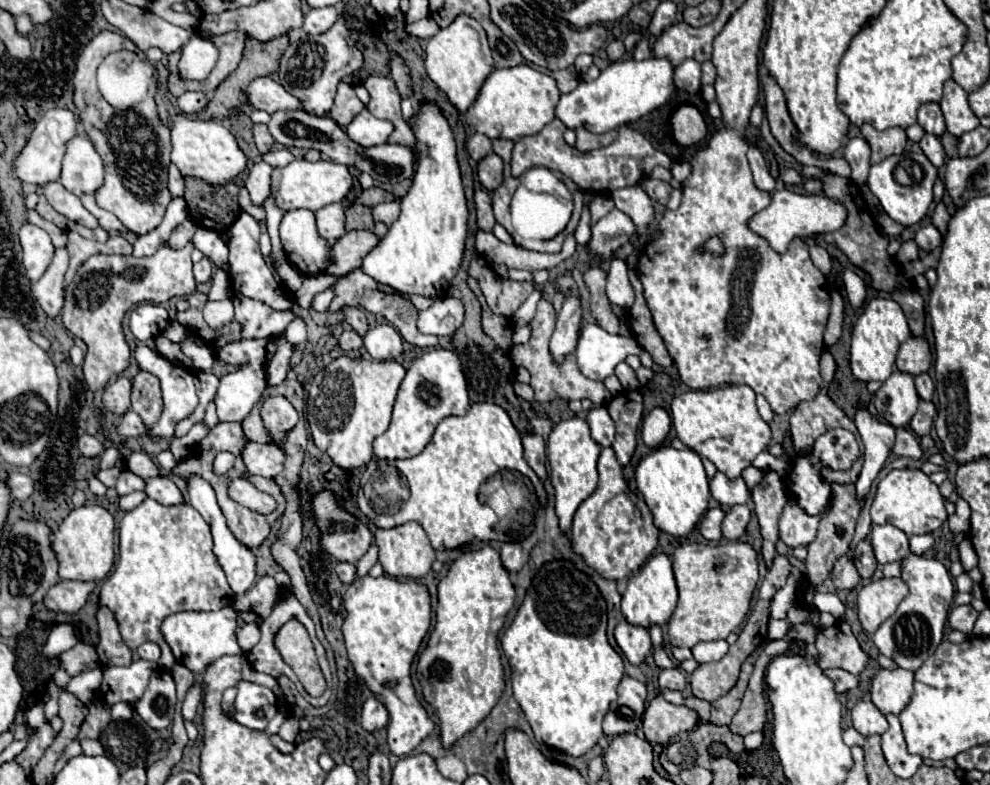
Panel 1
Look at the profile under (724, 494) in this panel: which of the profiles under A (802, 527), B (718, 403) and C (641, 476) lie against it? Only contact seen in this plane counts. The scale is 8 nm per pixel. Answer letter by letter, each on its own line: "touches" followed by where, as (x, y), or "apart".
A: apart
B: touches (726, 475)
C: touches (709, 487)

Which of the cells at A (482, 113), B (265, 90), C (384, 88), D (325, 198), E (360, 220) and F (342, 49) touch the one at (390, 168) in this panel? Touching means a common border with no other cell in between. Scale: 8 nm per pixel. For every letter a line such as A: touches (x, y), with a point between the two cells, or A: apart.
A: apart
B: touches (287, 110)
C: touches (400, 145)
D: touches (335, 161)
E: apart
F: touches (313, 113)

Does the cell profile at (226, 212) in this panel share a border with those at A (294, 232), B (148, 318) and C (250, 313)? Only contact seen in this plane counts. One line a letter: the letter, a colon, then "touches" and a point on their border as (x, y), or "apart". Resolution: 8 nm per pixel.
A: apart
B: apart
C: apart

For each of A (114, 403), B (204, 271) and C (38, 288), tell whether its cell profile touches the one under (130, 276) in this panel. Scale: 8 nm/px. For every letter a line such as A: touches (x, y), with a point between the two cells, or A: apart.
A: touches (110, 380)
B: touches (192, 273)
C: touches (63, 302)

